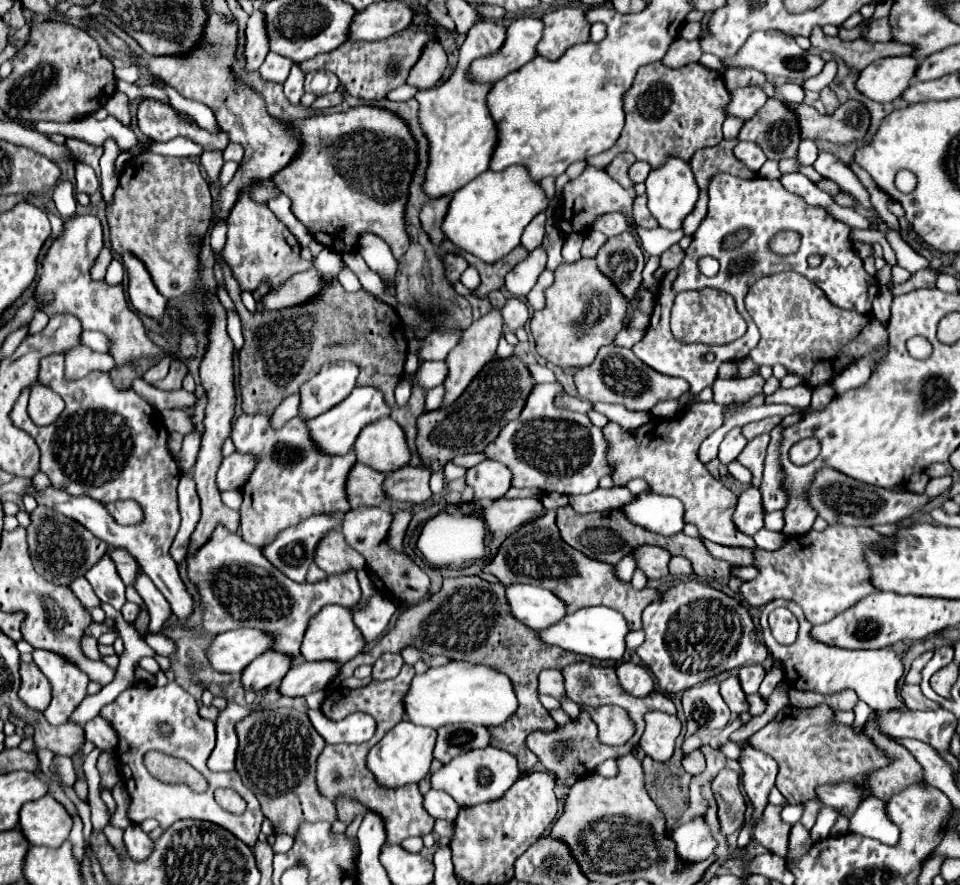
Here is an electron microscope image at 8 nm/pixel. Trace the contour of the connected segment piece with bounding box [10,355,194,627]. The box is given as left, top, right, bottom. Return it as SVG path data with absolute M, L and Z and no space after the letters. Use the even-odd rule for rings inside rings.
M48 355L42 359L42 383L50 385L54 391L60 393L60 397L66 403L64 413L60 419L48 427L36 427L32 419L28 417L26 403L30 391L24 389L12 409L12 421L18 429L26 431L40 449L40 469L48 475L52 487L64 489L70 495L88 495L100 503L118 501L118 499L136 499L144 509L144 521L140 525L134 525L128 531L128 539L104 539L112 549L124 547L128 549L134 559L140 563L142 571L154 581L154 585L162 591L162 595L172 605L174 615L178 617L178 625L186 627L188 619L194 613L194 597L192 591L186 587L186 583L180 579L178 563L170 555L170 545L176 537L176 531L180 527L180 513L178 513L178 499L176 499L176 487L180 479L180 471L176 471L174 457L168 449L168 431L162 423L162 415L150 407L140 395L134 393L134 389L118 391L108 373L104 371L92 371L84 379L68 381L64 375L64 357L62 355Z

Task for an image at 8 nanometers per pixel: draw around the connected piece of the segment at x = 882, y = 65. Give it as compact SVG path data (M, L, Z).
M886 57L874 61L860 73L856 87L860 93L878 103L894 101L916 77L918 65L920 61L912 61L912 57Z

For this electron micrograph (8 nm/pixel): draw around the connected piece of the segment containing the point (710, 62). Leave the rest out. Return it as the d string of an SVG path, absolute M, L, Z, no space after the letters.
M704 53L704 55L702 55L700 63L702 63L704 67L708 67L708 69L718 71L718 73L724 73L724 71L726 71L726 69L724 69L724 61L722 61L722 59L718 59L718 57L712 57L712 55L708 55L708 53Z

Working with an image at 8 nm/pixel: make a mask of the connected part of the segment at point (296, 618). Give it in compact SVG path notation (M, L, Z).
M216 527L212 539L188 559L188 573L202 597L204 629L208 633L218 635L236 627L258 627L276 639L272 649L288 653L294 659L300 659L300 641L308 629L308 621L322 607L352 607L360 601L356 571L328 575L318 583L296 583L290 577L284 577L258 547L224 527Z

